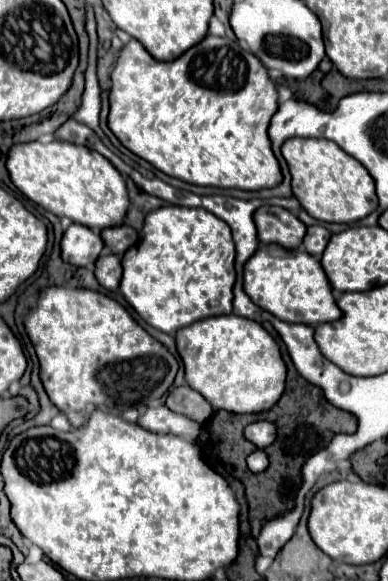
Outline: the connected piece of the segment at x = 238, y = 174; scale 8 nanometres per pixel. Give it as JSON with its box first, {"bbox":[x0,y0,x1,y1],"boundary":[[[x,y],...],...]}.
{"bbox":[108,35,282,191],"boundary":[[[206,35],[198,45],[194,45],[192,49],[188,49],[184,55],[180,55],[174,61],[158,61],[154,59],[140,41],[132,39],[120,53],[116,67],[112,71],[112,89],[110,89],[110,117],[108,117],[108,125],[112,129],[112,133],[120,139],[120,143],[130,149],[134,155],[146,159],[148,163],[152,163],[154,167],[158,167],[160,171],[164,171],[166,175],[172,175],[176,179],[182,179],[186,183],[194,183],[194,185],[208,185],[208,187],[222,187],[222,189],[246,189],[246,191],[258,191],[258,189],[266,189],[266,187],[276,187],[282,183],[282,171],[280,171],[280,163],[274,157],[272,149],[270,149],[270,137],[268,137],[268,125],[270,119],[274,117],[274,113],[278,111],[278,91],[274,81],[268,77],[268,69],[258,61],[258,57],[254,57],[248,49],[244,49],[238,41],[232,41],[228,37],[214,37],[214,35]]]}

